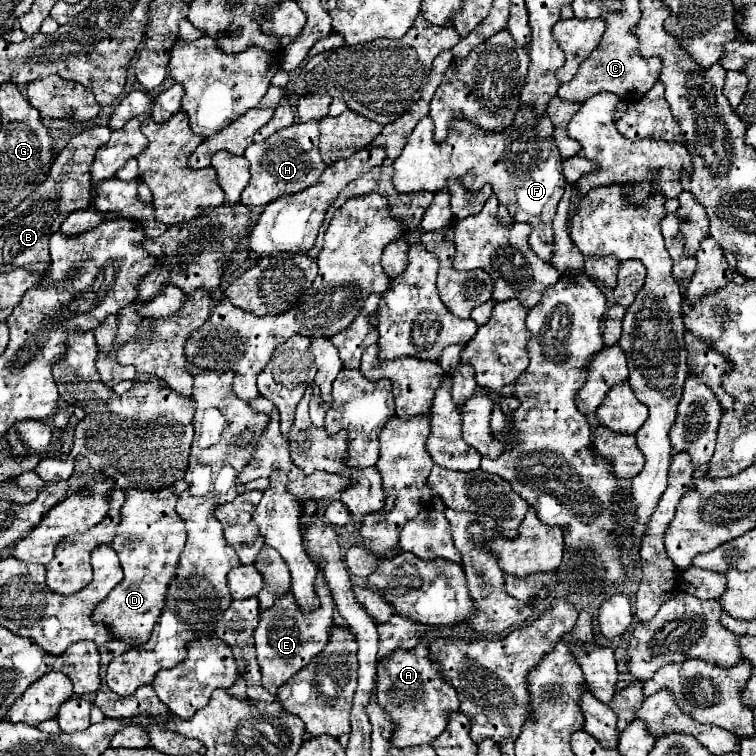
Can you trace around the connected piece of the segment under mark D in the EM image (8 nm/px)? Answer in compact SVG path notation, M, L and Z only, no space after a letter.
M179 480L171 488L161 490L125 490L121 522L111 544L113 550L119 552L125 576L121 584L117 584L117 588L113 588L113 592L103 602L99 602L91 614L91 620L95 624L107 626L115 640L127 642L131 646L147 642L153 624L163 610L167 584L175 572L179 552L183 550L187 538L185 524L175 512L175 504L179 494L183 492L183 484L185 480Z

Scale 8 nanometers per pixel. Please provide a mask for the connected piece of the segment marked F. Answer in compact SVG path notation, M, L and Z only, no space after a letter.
M523 104L511 122L511 128L505 128L503 132L485 132L477 124L457 118L451 120L447 140L443 142L433 140L433 120L431 116L425 116L409 134L393 168L397 192L437 192L447 188L449 178L463 180L463 184L475 192L489 182L499 204L507 204L511 218L531 224L533 234L529 234L529 246L539 258L549 262L553 252L551 224L567 184L561 172L561 156L553 142L553 124L547 114L535 116L535 110L529 104Z

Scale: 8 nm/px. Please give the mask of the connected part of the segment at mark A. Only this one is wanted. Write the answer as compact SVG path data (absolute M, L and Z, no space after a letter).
M419 642L415 650L395 652L395 656L379 662L377 666L377 700L381 708L387 708L395 720L395 736L391 744L397 748L429 744L447 726L447 712L459 710L457 692L445 682L439 664L431 660L429 644Z

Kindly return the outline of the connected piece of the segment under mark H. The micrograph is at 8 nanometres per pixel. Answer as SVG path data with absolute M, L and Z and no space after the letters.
M295 122L289 128L283 128L275 134L271 134L267 140L259 144L251 144L245 150L245 158L251 164L251 182L243 190L243 204L245 206L265 206L273 202L277 196L295 194L319 180L319 174L327 168L327 164L321 160L319 150L319 126L317 122Z

